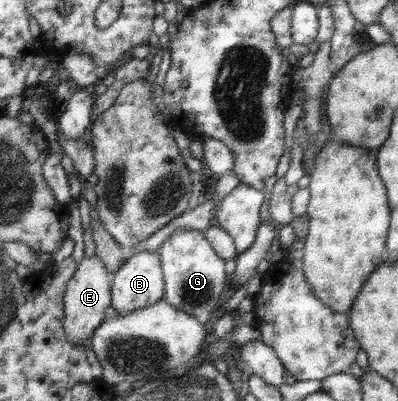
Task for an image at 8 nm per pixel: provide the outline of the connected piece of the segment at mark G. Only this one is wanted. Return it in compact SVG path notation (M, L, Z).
M177 228L163 244L160 254L167 284L167 294L163 300L203 319L224 304L231 289L231 280L227 279L227 259L215 250L204 232Z

